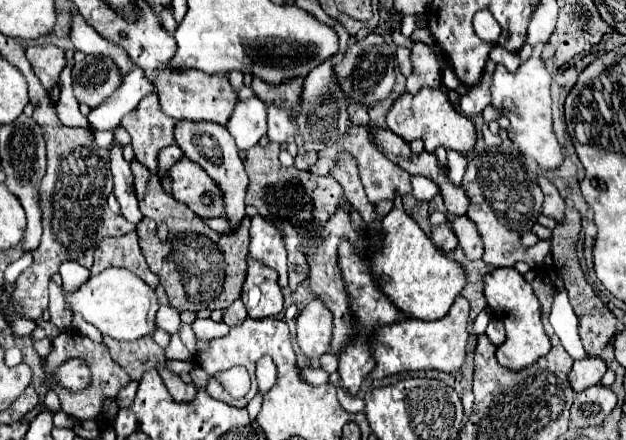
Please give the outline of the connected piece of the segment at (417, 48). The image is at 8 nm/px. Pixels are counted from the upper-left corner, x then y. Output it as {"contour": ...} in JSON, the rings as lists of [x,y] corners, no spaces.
{"contour":[[[412,42],[410,48],[410,58],[412,58],[412,66],[414,72],[408,78],[408,92],[414,94],[424,86],[430,88],[438,88],[442,78],[440,78],[440,66],[438,66],[438,58],[436,54],[430,50],[430,46],[426,46],[424,42]]]}

